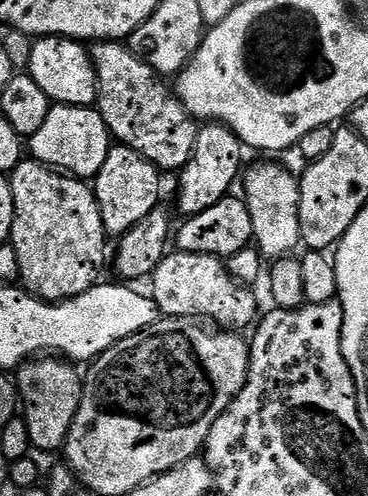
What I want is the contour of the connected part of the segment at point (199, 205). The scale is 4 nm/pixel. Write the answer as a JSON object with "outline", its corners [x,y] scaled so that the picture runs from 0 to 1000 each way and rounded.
{"outline":[[[571,244],[541,254],[527,313],[481,355],[484,417],[497,425],[497,435],[554,429],[554,421],[576,421],[576,413],[587,413],[633,387],[625,383],[633,381],[636,367],[644,361],[649,367],[663,345],[658,310],[663,298],[652,276],[614,250]]]}

